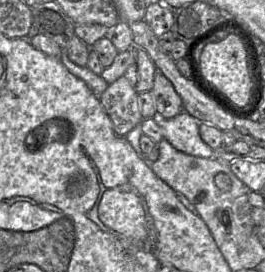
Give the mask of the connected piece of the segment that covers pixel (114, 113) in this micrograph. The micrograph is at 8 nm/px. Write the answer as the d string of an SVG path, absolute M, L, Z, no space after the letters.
M123 75L109 84L99 96L99 101L119 136L124 137L143 120L138 94Z

